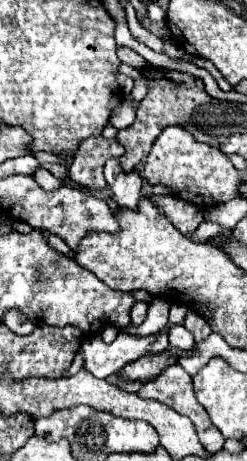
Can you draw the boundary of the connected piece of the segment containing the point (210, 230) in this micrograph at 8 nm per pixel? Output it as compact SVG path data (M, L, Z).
M204 220L204 222L198 226L198 230L196 230L196 234L194 234L192 238L194 238L194 242L206 242L208 238L212 238L212 236L218 234L218 228L224 228L224 226L216 224L216 222L206 222L206 220Z

